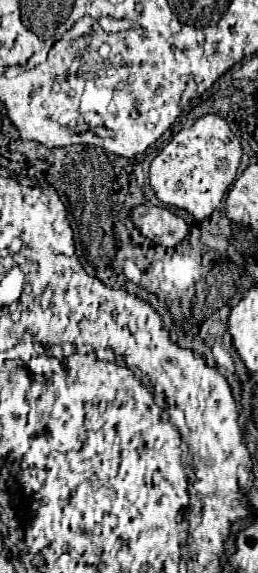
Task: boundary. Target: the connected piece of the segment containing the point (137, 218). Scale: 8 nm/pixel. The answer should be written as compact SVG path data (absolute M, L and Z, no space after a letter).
M138 205L132 211L132 221L144 237L166 247L182 243L190 231L190 225L166 207Z

